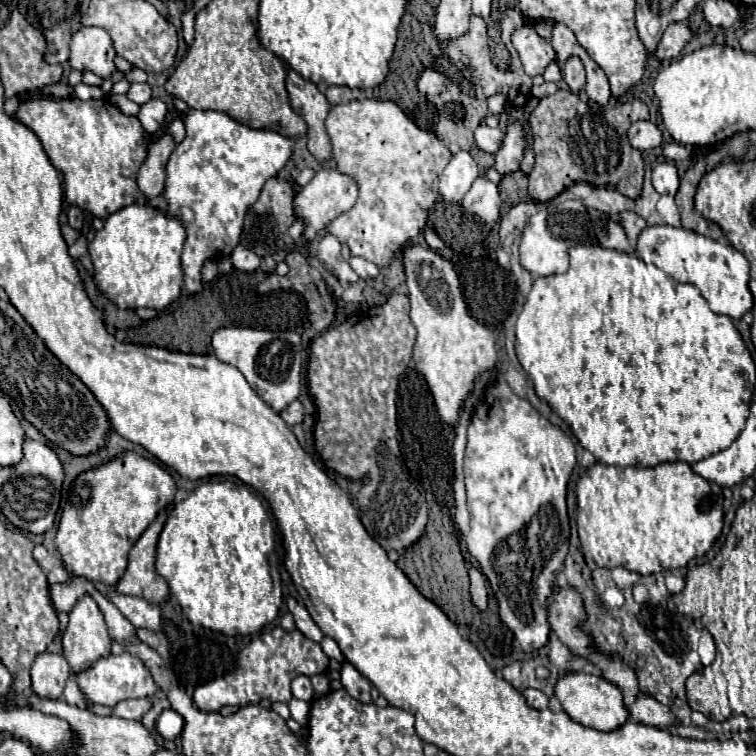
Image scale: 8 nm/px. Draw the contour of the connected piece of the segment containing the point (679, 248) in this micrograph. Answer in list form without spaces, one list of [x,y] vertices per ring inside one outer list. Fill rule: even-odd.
[[[647,226],[637,240],[637,254],[643,262],[655,264],[677,282],[689,282],[699,288],[715,314],[741,318],[753,308],[753,294],[749,290],[749,262],[731,244],[721,244],[713,238],[701,236],[693,230],[675,226]]]

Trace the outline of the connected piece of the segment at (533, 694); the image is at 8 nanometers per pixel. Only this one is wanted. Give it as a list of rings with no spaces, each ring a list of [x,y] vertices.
[[[527,688],[527,690],[523,690],[523,696],[525,696],[527,704],[529,704],[531,708],[537,708],[537,710],[545,710],[547,704],[549,704],[549,698],[547,698],[541,690]]]

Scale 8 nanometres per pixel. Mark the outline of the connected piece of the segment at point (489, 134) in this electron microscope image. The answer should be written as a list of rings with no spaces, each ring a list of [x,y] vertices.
[[[479,124],[475,128],[475,144],[483,150],[483,152],[489,152],[489,154],[495,154],[503,142],[503,136],[505,132],[501,128],[489,128],[485,124]]]

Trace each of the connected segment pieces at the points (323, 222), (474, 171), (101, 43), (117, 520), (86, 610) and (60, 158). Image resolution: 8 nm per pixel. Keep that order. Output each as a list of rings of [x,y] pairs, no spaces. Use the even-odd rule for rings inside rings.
[[[323,168],[319,170],[313,180],[293,198],[293,212],[295,218],[301,218],[301,222],[305,222],[305,234],[303,238],[307,242],[311,242],[321,230],[325,230],[329,226],[329,222],[333,222],[333,218],[337,218],[339,214],[343,214],[345,210],[349,210],[357,200],[357,186],[355,182],[337,172],[335,168]]]
[[[469,152],[453,154],[451,162],[439,178],[439,192],[449,202],[459,202],[471,188],[473,180],[479,176],[479,168]]]
[[[83,26],[73,34],[69,64],[75,70],[91,70],[101,78],[109,78],[115,72],[115,50],[109,34],[103,28]]]
[[[123,452],[79,474],[69,490],[55,538],[65,568],[91,582],[115,584],[127,568],[129,548],[155,520],[157,512],[173,502],[175,490],[175,480],[167,470],[135,452]]]
[[[83,594],[73,606],[73,610],[69,612],[69,624],[63,634],[63,656],[67,658],[71,670],[79,672],[89,668],[97,658],[109,656],[111,654],[109,644],[111,644],[111,638],[107,634],[107,626],[105,626],[101,610],[97,608],[97,602],[93,600],[91,594]]]
[[[39,98],[39,100],[23,102],[13,118],[37,134],[51,164],[55,166],[55,170],[59,170],[63,174],[64,200],[67,204],[75,204],[75,206],[91,212],[93,216],[105,220],[109,214],[137,202],[139,188],[135,184],[135,174],[137,174],[141,162],[145,160],[147,136],[135,116],[131,118],[131,116],[121,114],[107,100],[83,102],[79,98],[63,98],[63,100]]]

